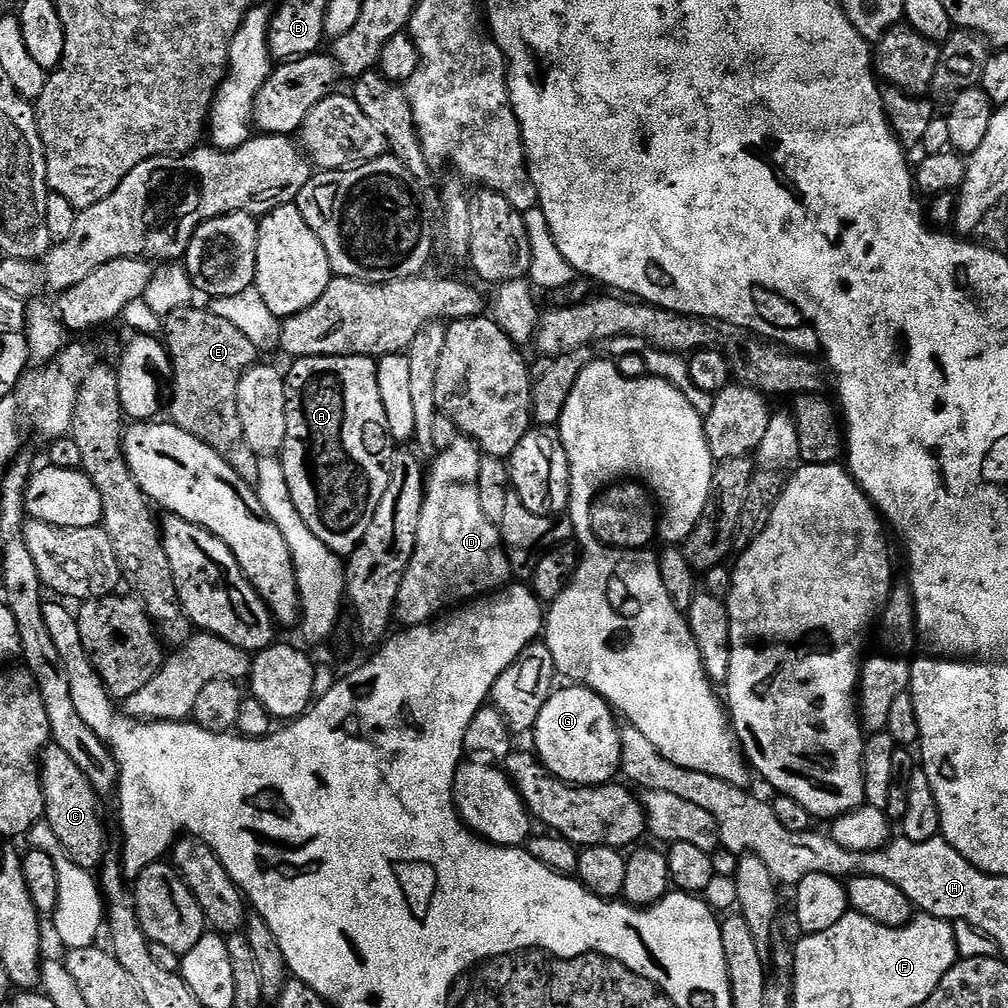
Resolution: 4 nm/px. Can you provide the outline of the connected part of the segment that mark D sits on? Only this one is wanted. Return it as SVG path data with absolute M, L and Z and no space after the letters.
M458 438L431 461L418 542L396 599L395 619L399 623L401 620L401 625L427 624L465 602L503 589L513 579L500 529L486 516L478 496L481 459L480 447L474 440Z

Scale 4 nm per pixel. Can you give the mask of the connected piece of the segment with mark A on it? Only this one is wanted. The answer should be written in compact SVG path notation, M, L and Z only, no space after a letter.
M301 356L291 361L292 369L287 369L284 385L286 386L286 442L278 459L286 470L286 482L290 486L290 498L294 498L294 506L298 506L298 514L302 514L302 522L314 530L314 535L322 538L330 550L341 554L351 554L366 538L366 530L370 530L370 522L374 522L374 510L378 510L378 502L382 502L382 494L386 494L386 486L390 486L392 473L392 457L394 441L388 423L386 410L382 410L382 394L378 394L378 378L376 377L377 361L371 356Z

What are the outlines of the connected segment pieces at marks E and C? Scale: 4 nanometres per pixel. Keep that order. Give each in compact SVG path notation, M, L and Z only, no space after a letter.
M196 307L176 309L162 320L162 343L172 360L170 420L209 444L247 484L254 486L258 482L260 457L250 450L242 430L242 418L238 418L238 382L247 368L258 363L258 350L246 334L226 322L226 318L218 318L211 307Z
M49 743L40 754L38 767L44 791L44 820L50 830L54 830L54 838L58 838L62 850L78 867L99 869L106 855L104 847L108 844L104 824L100 821L101 797L97 796L86 774L78 770L78 765L67 756L62 746Z

